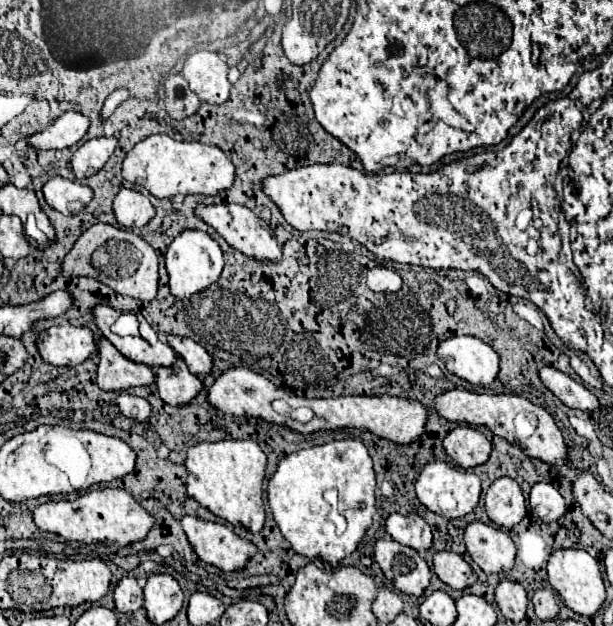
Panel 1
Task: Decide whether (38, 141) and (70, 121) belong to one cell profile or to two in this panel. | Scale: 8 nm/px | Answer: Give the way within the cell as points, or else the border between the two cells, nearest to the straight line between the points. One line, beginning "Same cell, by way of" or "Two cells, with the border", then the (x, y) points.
Same cell, by way of (54, 135)

